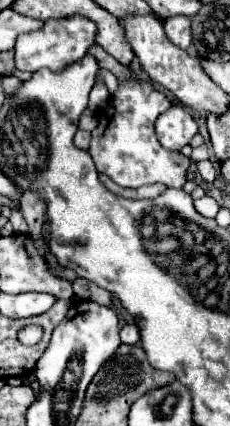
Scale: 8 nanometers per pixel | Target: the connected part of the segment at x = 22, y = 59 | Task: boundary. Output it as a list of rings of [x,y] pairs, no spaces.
[[[74,16],[70,20],[48,20],[42,30],[28,32],[16,40],[16,68],[26,72],[36,72],[40,68],[50,68],[54,72],[62,70],[86,54],[94,44],[94,30],[94,22],[82,16]]]

